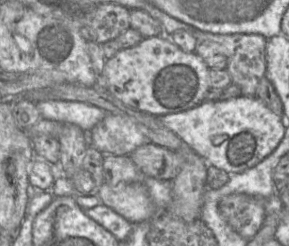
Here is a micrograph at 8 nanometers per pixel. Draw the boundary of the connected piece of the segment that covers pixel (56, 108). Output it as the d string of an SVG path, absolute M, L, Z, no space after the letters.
M46 100L35 105L42 119L72 123L86 132L90 132L107 114L102 108L78 101Z

